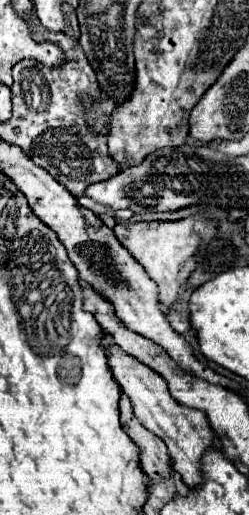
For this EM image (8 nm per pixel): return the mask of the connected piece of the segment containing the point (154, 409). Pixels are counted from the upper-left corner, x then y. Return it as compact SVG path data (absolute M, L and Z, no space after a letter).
M114 345L110 349L108 365L112 369L114 379L122 387L122 391L130 397L138 421L146 429L156 433L160 439L164 439L164 443L166 443L166 447L170 451L170 457L174 459L172 469L182 475L182 481L186 485L190 485L190 487L198 485L200 483L200 459L202 459L202 453L208 447L216 445L216 435L212 433L206 415L202 411L198 411L198 409L190 409L190 407L180 405L178 401L174 401L170 397L170 393L168 393L166 381L156 371L146 367L144 363L132 359L118 345Z

